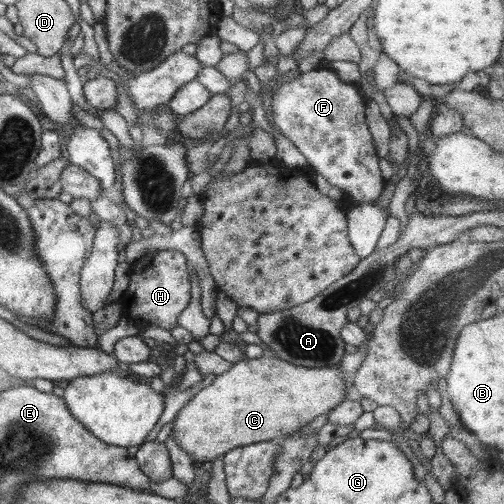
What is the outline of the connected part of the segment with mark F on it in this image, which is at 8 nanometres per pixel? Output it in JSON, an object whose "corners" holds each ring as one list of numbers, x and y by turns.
{"corners":[[316,68,300,73,294,80,281,84,273,94,274,124,303,154,313,172,322,174,332,186,338,186,345,199,349,197,349,205,377,200,386,183,380,173,379,157,368,128,366,107,367,101,358,85,342,82,330,68]]}

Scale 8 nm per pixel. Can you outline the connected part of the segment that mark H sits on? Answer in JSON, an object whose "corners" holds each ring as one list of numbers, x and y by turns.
{"corners":[[158,250,140,257,132,263,129,273,130,281,124,296,124,316,144,330,150,326,160,326,178,333,179,314,188,306,191,299,191,282,187,258,176,250]]}

